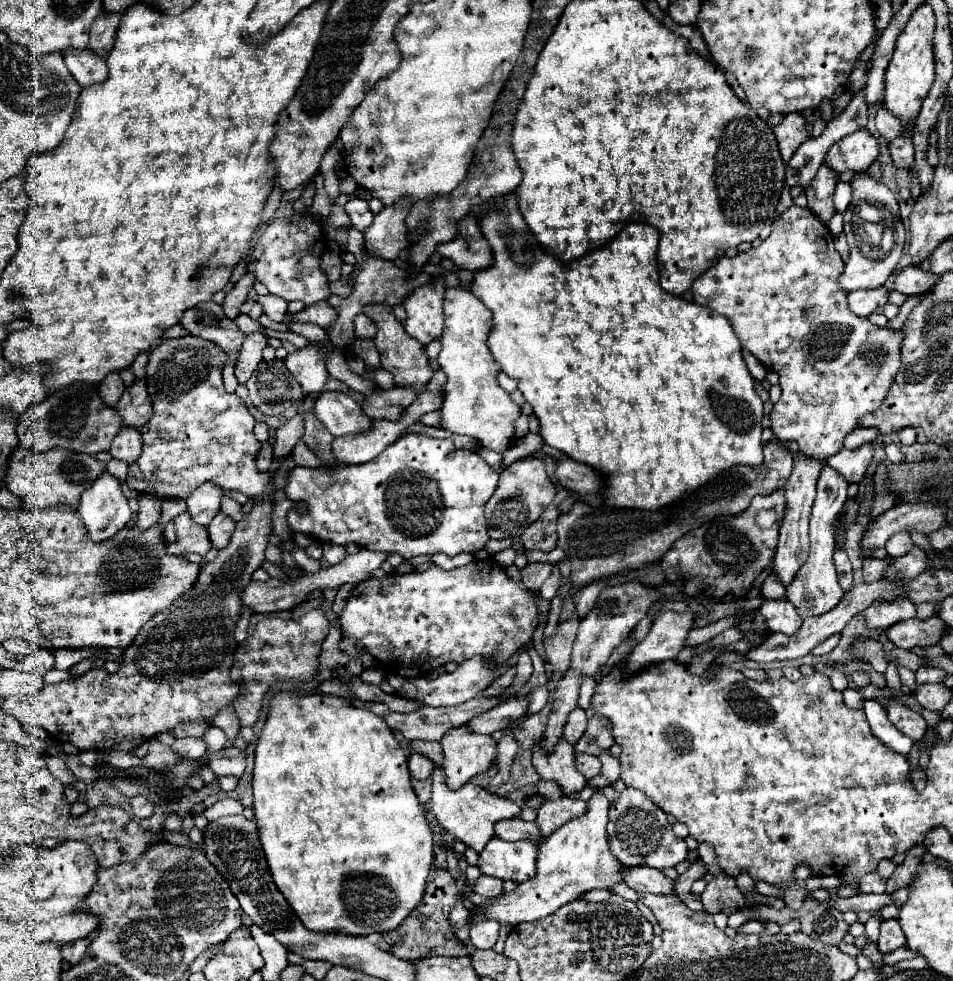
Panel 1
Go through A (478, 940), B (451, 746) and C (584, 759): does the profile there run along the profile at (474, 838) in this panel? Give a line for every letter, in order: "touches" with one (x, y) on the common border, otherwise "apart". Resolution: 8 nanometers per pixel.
A: apart
B: touches (447, 783)
C: apart

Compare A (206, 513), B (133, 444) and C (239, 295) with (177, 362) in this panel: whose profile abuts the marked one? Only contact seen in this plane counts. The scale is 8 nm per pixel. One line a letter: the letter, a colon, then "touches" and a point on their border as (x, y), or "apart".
A: touches (205, 482)
B: touches (142, 446)
C: apart

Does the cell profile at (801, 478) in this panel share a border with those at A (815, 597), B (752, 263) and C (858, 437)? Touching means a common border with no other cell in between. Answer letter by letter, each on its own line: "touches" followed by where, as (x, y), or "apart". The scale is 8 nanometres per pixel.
A: touches (808, 526)
B: touches (814, 459)
C: apart

